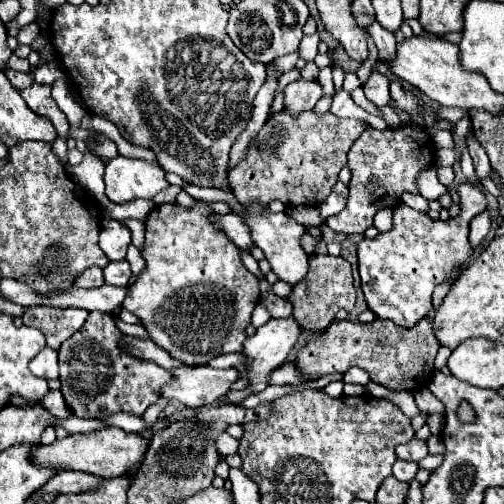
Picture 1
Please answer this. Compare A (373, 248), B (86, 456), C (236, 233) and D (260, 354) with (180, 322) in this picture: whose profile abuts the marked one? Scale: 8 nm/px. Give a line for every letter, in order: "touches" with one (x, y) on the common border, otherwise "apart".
A: apart
B: apart
C: touches (225, 233)
D: touches (242, 344)

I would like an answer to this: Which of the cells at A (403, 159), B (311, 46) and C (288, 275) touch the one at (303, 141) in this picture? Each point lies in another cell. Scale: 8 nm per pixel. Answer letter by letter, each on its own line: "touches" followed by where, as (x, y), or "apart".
A: touches (353, 143)
B: apart
C: touches (256, 203)

